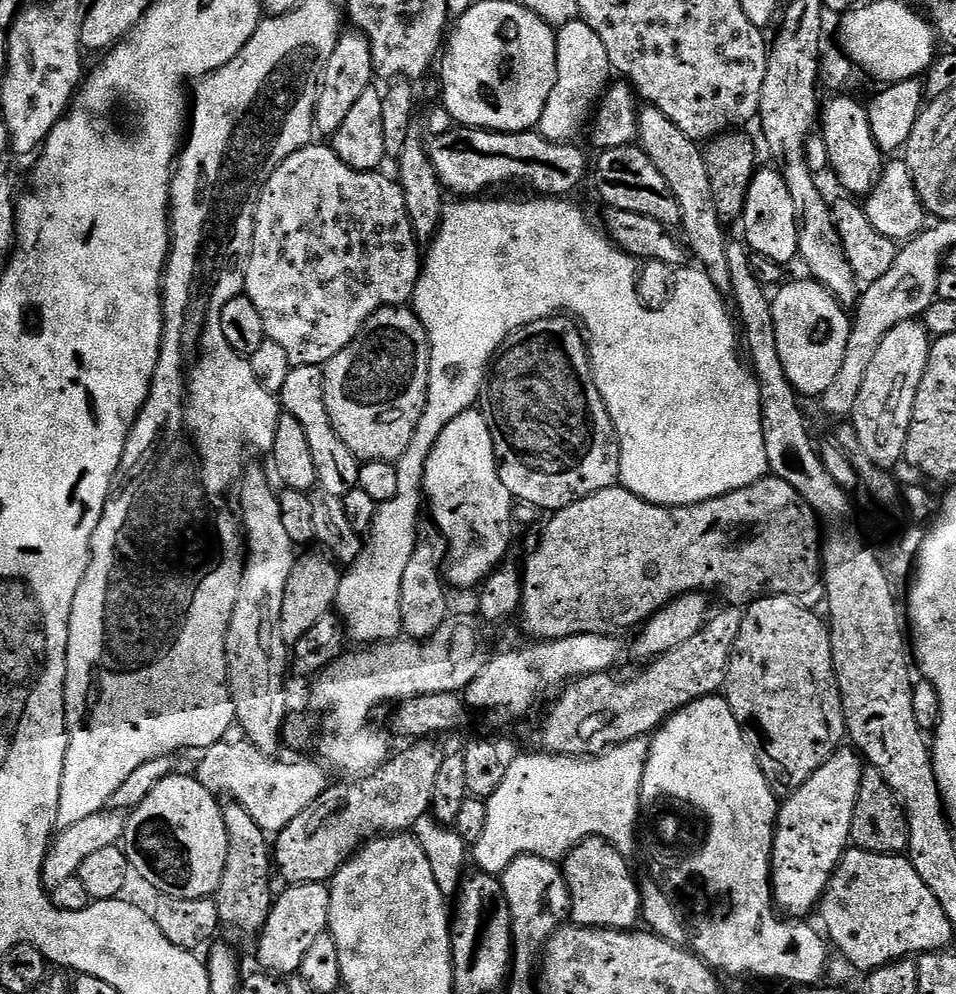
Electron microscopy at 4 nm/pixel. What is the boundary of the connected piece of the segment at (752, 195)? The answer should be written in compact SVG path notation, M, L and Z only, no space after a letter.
M762 170L752 179L742 222L748 226L742 235L743 239L757 257L765 256L776 264L788 264L792 259L795 261L799 257L802 219L800 210L784 181L783 171Z

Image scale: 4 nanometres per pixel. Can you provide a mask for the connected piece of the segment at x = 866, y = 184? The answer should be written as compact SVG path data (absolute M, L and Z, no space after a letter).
M848 96L827 101L822 112L822 132L824 144L828 147L828 156L843 186L854 194L869 195L875 190L886 167L885 153L880 151L872 133L872 123L868 117L868 108Z

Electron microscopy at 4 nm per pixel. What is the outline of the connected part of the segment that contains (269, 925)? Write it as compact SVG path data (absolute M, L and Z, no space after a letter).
M293 884L275 897L272 912L258 937L256 948L259 966L265 973L277 978L299 973L303 958L317 941L318 936L328 932L330 918L330 887L328 884Z

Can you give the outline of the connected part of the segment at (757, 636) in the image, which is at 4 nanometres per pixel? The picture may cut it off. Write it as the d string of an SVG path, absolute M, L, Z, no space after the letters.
M795 595L790 596L762 596L759 600L753 600L747 605L746 611L743 613L743 624L741 626L741 634L737 640L735 652L732 661L729 663L728 680L726 685L726 699L730 710L734 714L734 718L738 718L738 722L745 729L757 728L760 736L764 739L764 752L760 756L760 765L768 773L773 781L781 780L784 784L789 784L789 789L795 790L802 787L812 775L820 769L827 760L829 760L835 752L841 747L840 743L845 743L846 729L844 726L844 703L842 702L842 694L838 686L838 678L836 677L836 667L832 661L832 633L829 625L824 624L807 608L804 604L799 604Z

